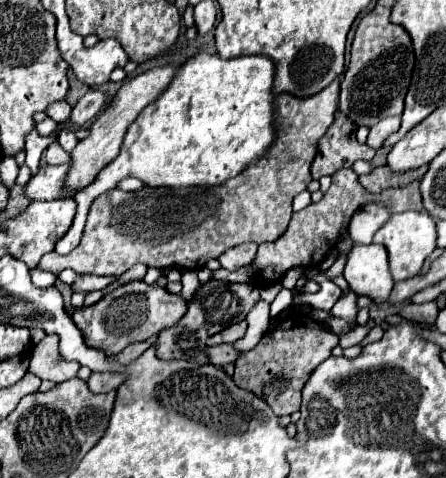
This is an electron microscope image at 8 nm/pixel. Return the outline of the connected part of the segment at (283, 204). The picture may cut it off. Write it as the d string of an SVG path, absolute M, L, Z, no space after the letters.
M339 78L333 80L321 94L307 100L299 100L289 94L275 96L275 140L267 152L251 162L241 174L221 186L187 188L187 200L185 188L143 186L137 192L109 190L93 200L81 244L67 256L59 256L55 252L45 254L39 266L53 274L59 274L63 268L71 268L77 274L99 276L121 276L137 262L157 268L181 264L189 270L199 270L207 260L219 258L225 250L243 242L261 244L277 240L291 220L293 198L311 182L309 168L315 158L315 148L333 122L337 102Z

